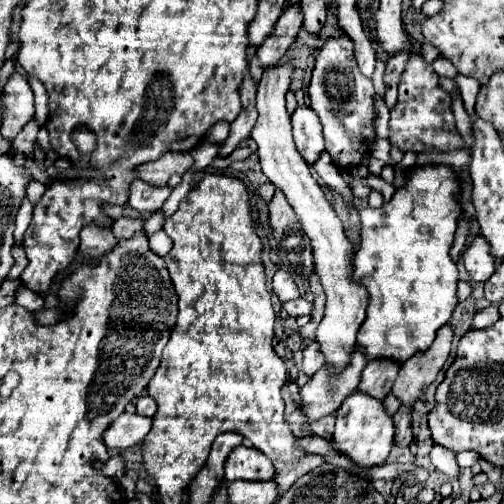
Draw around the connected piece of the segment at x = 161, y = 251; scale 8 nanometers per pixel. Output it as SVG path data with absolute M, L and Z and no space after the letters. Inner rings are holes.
M164 230L150 236L150 250L156 252L158 256L166 256L170 252L170 248L172 248L172 240L166 236Z

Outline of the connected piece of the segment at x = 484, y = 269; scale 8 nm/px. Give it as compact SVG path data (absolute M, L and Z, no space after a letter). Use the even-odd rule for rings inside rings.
M478 234L470 248L464 252L464 266L470 272L474 282L486 282L496 268L496 258L492 256L488 242L484 240L482 234Z

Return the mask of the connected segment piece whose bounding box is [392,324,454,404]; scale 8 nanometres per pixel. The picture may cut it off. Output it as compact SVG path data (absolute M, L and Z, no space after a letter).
M446 324L444 328L440 328L436 340L428 350L416 352L416 356L408 358L402 364L398 378L392 386L392 392L400 398L402 404L414 404L418 396L436 380L440 368L444 366L450 354L452 338L454 338L454 326Z

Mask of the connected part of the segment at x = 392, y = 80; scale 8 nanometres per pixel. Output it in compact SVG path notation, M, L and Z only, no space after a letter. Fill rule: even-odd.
M400 50L396 54L392 54L386 62L386 96L384 96L384 102L386 106L392 110L396 106L396 96L398 96L398 80L400 80L400 74L404 72L408 60L410 60L412 52L410 50Z

